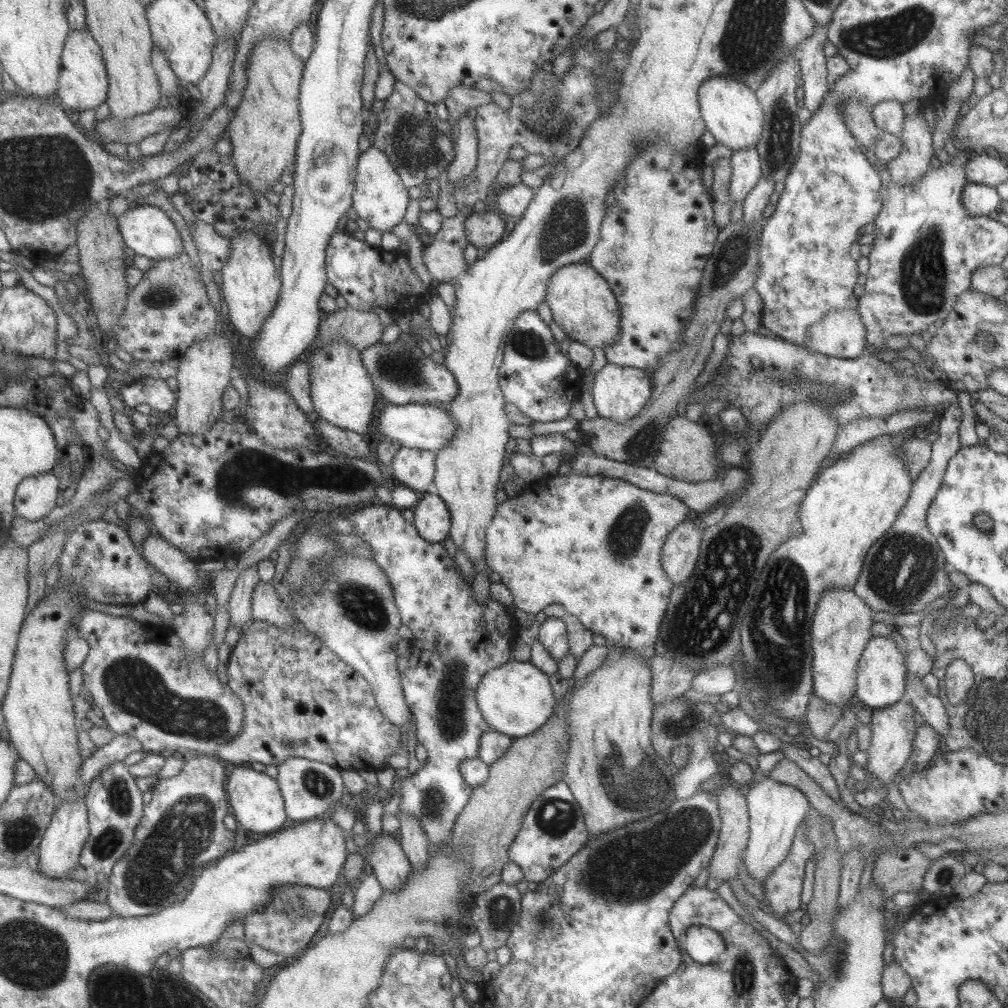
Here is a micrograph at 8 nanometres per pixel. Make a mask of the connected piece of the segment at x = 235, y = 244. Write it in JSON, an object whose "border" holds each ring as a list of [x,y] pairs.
{"border":[[[244,230],[235,234],[230,240],[229,258],[220,270],[221,294],[227,305],[224,319],[233,324],[238,334],[247,339],[255,339],[263,321],[271,315],[280,292],[280,277],[269,253],[263,235],[254,230]]]}

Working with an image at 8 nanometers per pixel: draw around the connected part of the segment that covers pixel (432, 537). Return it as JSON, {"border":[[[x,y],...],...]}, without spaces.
{"border":[[[434,490],[423,494],[413,512],[412,523],[423,540],[442,543],[448,537],[450,514]]]}

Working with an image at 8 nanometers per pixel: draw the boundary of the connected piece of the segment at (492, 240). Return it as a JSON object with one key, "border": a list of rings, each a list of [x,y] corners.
{"border":[[[473,211],[467,215],[464,222],[467,242],[477,249],[488,249],[501,241],[503,232],[505,232],[503,217],[495,211]]]}

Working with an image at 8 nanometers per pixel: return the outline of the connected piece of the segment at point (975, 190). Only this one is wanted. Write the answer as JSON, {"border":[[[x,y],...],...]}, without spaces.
{"border":[[[969,182],[962,188],[960,201],[969,216],[985,216],[998,211],[1000,198],[993,186]]]}

